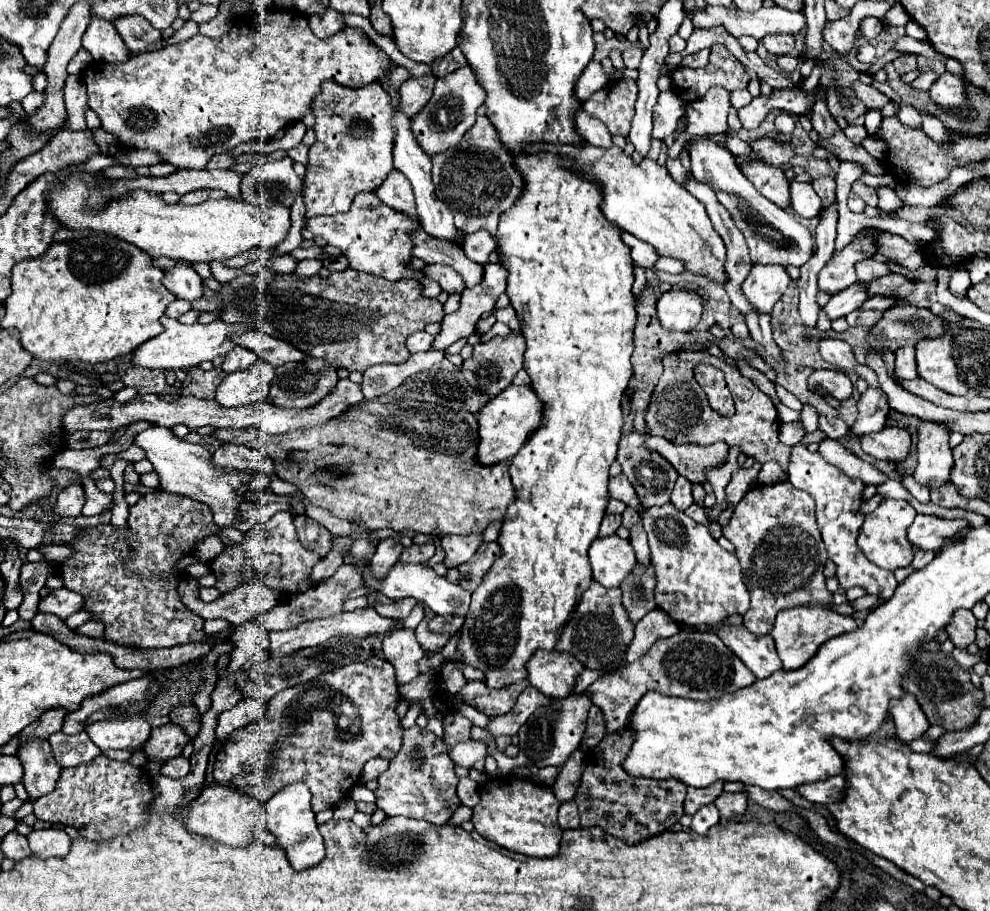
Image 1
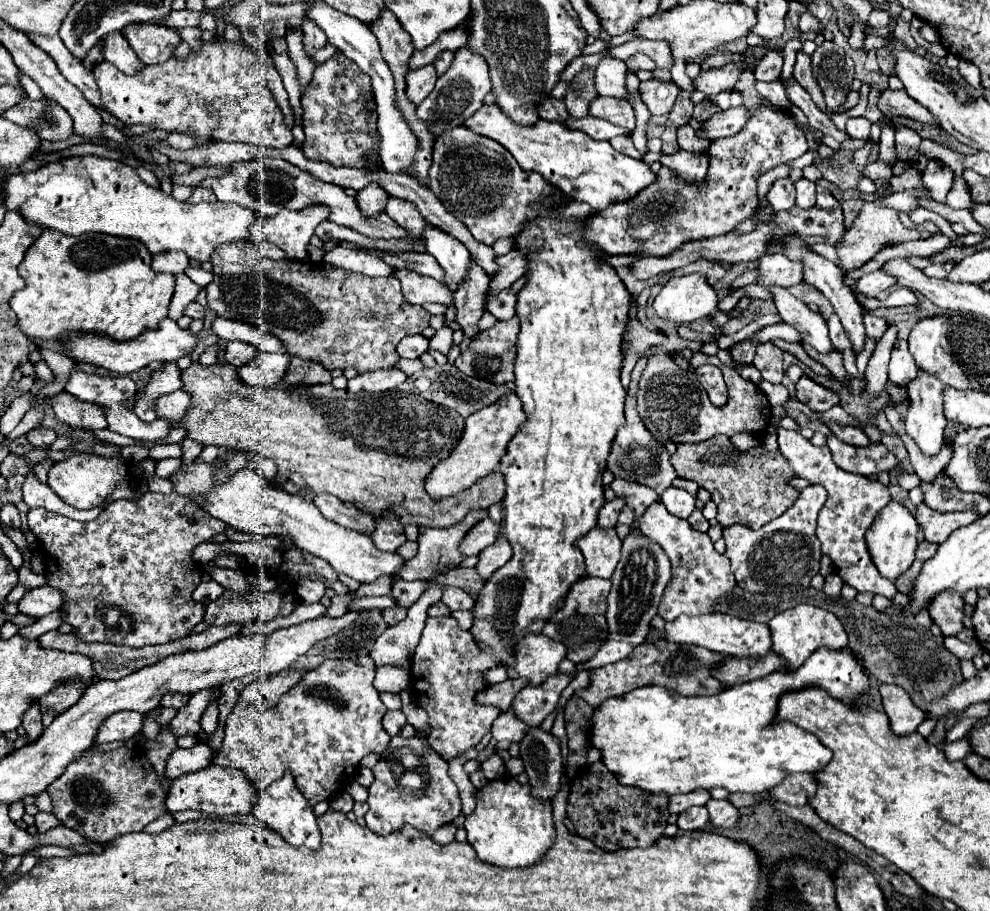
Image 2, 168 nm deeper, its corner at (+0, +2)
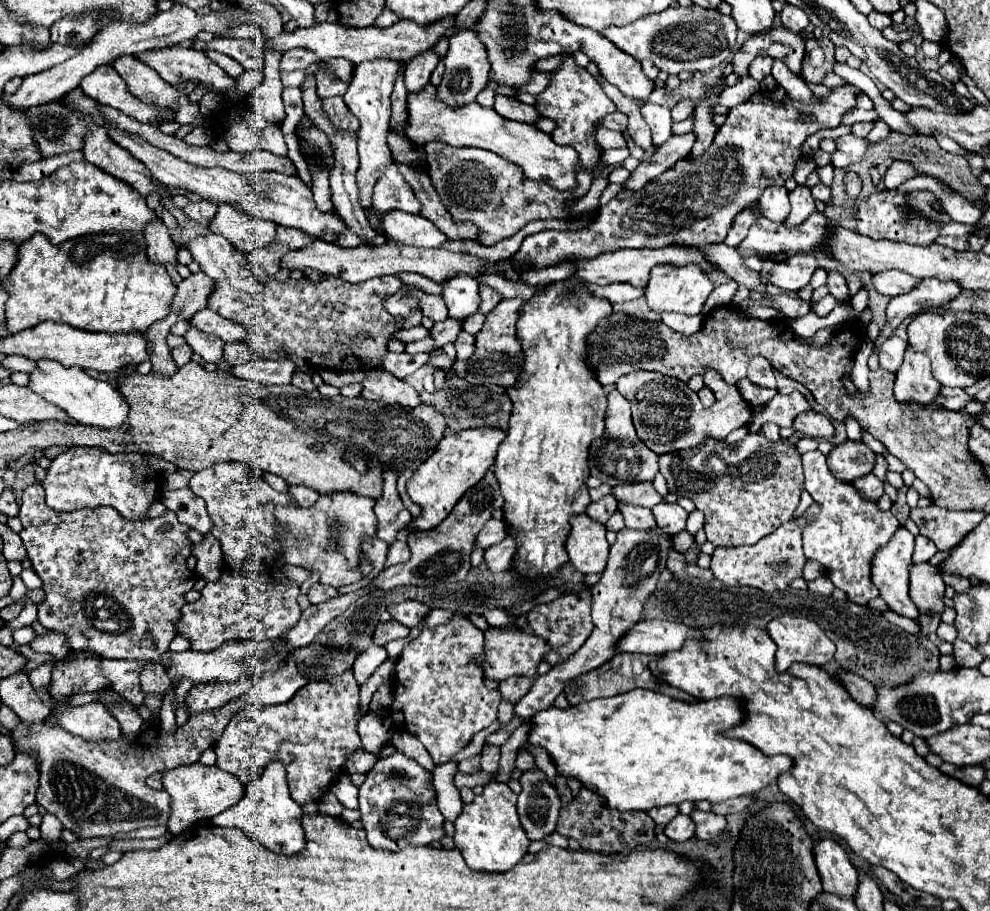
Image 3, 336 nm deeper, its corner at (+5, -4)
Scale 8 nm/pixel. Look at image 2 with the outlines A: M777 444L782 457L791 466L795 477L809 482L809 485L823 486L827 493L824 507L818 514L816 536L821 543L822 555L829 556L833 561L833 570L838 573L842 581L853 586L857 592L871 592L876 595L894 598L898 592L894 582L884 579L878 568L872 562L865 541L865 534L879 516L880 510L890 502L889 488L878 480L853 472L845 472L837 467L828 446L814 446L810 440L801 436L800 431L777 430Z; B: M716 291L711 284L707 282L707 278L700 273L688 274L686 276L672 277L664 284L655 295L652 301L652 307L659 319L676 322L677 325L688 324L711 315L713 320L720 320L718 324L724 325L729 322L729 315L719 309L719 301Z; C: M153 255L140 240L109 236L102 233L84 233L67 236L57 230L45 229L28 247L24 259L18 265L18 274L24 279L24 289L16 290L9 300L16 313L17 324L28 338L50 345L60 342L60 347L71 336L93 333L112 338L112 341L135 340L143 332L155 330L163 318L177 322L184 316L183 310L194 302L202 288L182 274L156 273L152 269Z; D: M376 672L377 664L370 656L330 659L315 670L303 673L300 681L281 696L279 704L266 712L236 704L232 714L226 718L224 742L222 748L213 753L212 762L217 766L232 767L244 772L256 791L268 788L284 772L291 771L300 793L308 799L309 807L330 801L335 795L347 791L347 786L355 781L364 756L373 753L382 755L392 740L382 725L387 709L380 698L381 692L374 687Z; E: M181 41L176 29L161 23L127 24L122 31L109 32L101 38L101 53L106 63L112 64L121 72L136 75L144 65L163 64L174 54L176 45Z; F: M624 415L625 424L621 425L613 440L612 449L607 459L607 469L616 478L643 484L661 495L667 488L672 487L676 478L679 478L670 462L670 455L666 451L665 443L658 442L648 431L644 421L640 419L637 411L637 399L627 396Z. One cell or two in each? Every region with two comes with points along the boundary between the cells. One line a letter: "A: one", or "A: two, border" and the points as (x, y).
A: one
B: one
C: two, border (175, 276), (174, 290), (167, 308), (168, 316)
D: one
E: two, border (121, 31), (135, 55), (145, 64)
F: one

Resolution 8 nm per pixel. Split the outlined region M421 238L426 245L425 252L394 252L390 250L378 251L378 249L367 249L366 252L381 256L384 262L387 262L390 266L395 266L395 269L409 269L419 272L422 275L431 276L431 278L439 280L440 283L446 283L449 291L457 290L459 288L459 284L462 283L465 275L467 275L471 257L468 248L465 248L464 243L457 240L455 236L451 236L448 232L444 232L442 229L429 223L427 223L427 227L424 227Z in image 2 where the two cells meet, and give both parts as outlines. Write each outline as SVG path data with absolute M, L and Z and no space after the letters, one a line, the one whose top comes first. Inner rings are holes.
M429 223L424 227L421 238L428 254L436 258L437 264L444 268L445 283L449 291L457 290L467 275L471 257L468 248L455 236Z
M367 249L366 252L381 256L384 262L390 266L395 266L395 269L413 270L422 275L431 276L431 278L439 280L440 283L445 283L444 268L441 268L440 264L437 264L436 258L433 258L427 251L417 253L414 251L394 252Z

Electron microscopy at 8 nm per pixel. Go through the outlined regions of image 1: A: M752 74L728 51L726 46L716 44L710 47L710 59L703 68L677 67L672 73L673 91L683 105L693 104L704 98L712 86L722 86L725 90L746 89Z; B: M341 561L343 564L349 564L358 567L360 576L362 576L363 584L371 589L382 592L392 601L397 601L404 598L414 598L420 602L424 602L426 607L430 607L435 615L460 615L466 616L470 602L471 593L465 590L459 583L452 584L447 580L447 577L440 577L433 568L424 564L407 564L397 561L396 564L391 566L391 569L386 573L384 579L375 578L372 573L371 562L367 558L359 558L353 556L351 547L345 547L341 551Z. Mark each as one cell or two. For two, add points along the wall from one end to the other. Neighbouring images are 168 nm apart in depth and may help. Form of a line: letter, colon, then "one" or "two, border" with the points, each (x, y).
A: one
B: one

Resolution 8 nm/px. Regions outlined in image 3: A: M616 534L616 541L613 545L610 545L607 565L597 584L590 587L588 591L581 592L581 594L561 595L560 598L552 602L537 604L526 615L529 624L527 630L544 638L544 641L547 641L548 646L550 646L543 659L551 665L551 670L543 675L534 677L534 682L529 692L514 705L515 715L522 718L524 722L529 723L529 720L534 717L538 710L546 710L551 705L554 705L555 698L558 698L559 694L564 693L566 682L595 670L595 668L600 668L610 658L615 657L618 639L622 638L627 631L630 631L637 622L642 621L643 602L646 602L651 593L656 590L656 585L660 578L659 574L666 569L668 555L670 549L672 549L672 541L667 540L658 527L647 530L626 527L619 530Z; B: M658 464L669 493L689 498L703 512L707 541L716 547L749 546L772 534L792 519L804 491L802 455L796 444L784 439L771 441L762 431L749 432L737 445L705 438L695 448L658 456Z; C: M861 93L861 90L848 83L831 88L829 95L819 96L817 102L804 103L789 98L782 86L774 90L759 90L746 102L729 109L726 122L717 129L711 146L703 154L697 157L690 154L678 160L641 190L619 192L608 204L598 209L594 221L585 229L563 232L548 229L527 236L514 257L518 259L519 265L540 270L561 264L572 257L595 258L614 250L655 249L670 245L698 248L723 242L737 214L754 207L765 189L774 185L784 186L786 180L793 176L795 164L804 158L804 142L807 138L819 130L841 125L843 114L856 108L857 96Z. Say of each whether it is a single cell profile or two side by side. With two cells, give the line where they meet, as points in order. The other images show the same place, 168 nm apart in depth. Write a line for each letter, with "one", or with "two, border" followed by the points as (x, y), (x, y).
A: two, border (589, 589), (593, 629), (586, 640), (570, 656), (551, 667)
B: one
C: one

